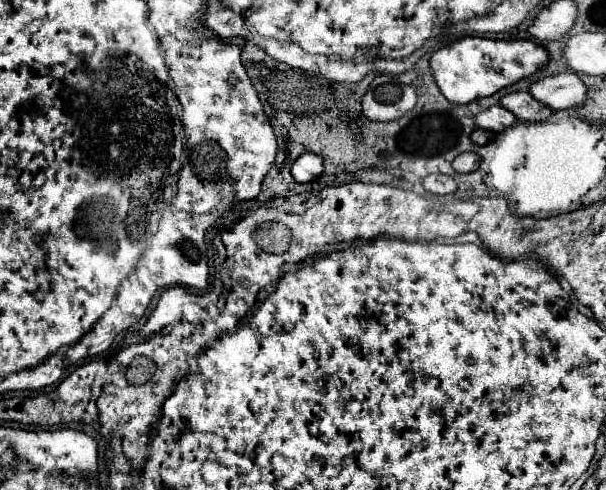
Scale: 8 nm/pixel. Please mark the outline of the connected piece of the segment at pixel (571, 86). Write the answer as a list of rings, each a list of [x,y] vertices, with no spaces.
[[[563,72],[537,80],[529,92],[553,110],[569,110],[587,98],[587,86],[575,72]]]

